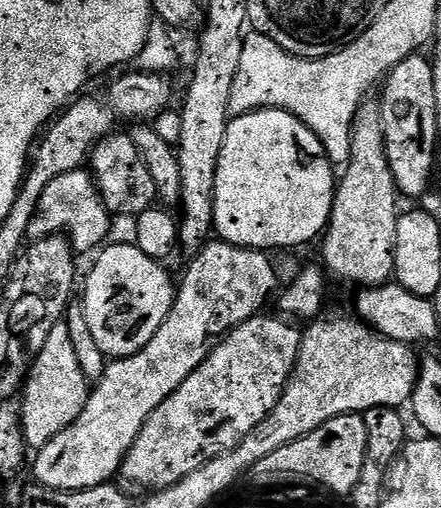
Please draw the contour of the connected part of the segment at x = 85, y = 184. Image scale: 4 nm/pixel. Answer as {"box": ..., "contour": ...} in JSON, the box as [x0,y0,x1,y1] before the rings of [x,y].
{"box":[28,169,111,252],"contour":[[[82,169],[63,173],[63,177],[55,177],[55,181],[51,181],[47,189],[43,189],[43,197],[39,197],[35,217],[31,217],[28,238],[36,241],[46,239],[48,235],[64,233],[73,244],[74,252],[96,252],[108,240],[110,222],[111,212],[105,207],[92,174]]]}

